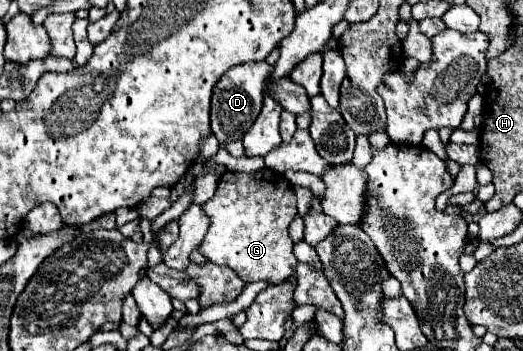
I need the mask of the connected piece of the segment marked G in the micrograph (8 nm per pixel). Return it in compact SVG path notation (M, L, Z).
M258 169L254 173L226 171L220 177L214 197L204 205L204 211L210 217L210 229L208 229L200 249L208 261L234 269L240 277L244 277L246 283L260 281L260 279L280 283L280 281L286 281L290 275L294 275L298 261L292 253L294 243L288 237L288 225L296 217L296 195L284 175L274 173L270 169Z

